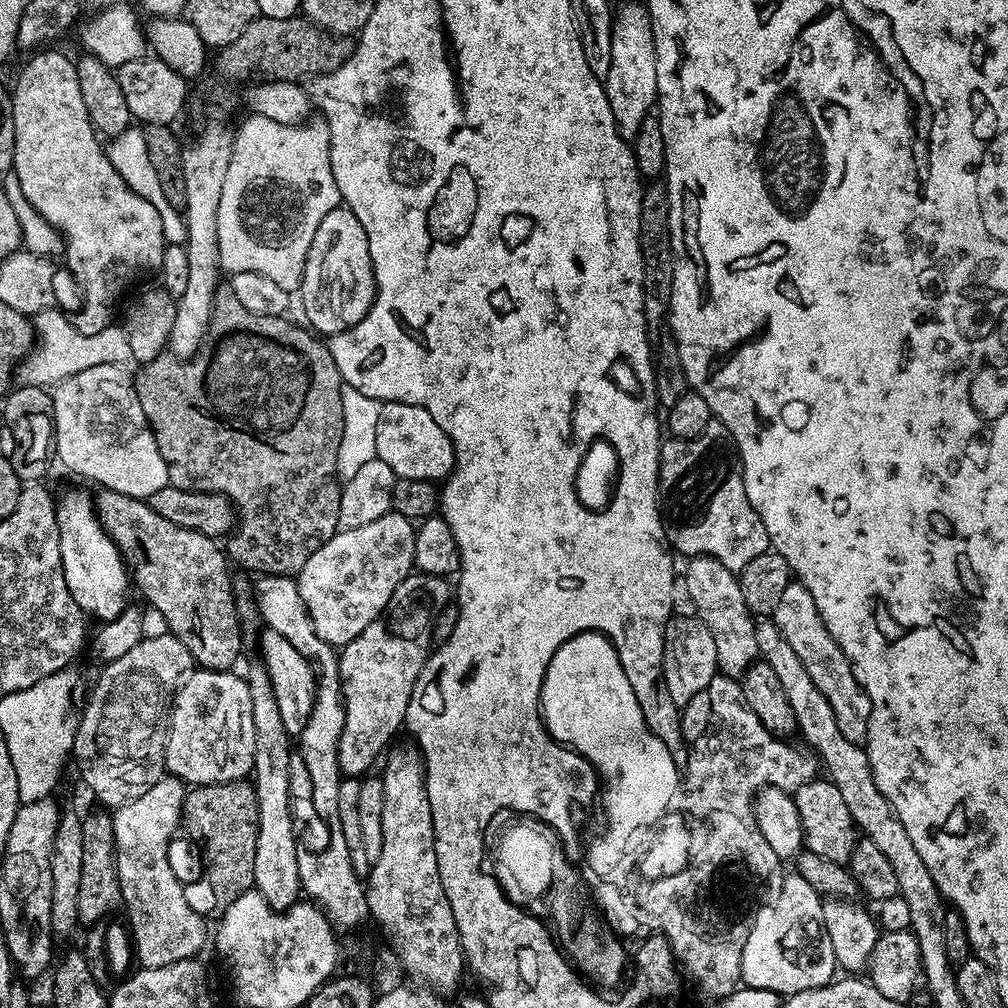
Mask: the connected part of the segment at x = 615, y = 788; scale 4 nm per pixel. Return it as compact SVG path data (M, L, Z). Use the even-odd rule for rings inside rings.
M579 632L558 646L540 687L540 714L548 735L589 760L602 781L604 829L588 844L587 871L594 877L628 851L636 822L659 816L675 787L672 761L660 742L645 731L642 708L630 690L616 645L601 632Z

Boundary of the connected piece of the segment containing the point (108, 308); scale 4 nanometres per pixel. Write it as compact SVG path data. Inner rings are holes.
M50 50L29 55L32 57L16 76L16 88L14 84L11 89L14 110L12 172L18 178L18 186L22 186L22 194L26 194L30 204L62 235L63 259L68 259L68 268L76 275L84 295L80 312L71 313L72 324L82 334L98 334L98 330L106 330L113 323L112 307L124 288L147 272L159 273L166 247L166 221L142 194L130 190L130 186L122 182L122 174L114 170L105 145L96 141L98 133L92 127L90 114L86 114L86 102L82 102L82 90L78 87L76 60L64 52L46 51Z

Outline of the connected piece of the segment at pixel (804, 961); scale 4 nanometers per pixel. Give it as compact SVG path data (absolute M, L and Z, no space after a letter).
M798 874L785 875L782 890L766 910L756 913L746 946L742 946L740 978L747 987L778 992L787 998L795 992L832 983L838 965L823 926L824 903L806 878Z

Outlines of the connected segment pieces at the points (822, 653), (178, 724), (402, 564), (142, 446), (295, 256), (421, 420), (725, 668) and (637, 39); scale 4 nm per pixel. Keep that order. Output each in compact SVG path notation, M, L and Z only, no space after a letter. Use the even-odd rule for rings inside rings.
M789 582L779 600L778 606L772 611L771 623L790 642L794 654L802 658L802 666L806 666L806 674L814 678L814 686L822 690L826 702L830 702L830 710L834 710L838 726L850 738L850 742L863 745L868 739L868 719L870 718L870 698L862 690L858 678L854 678L852 664L846 654L830 638L830 630L822 622L818 614L818 606L814 606L814 598L810 598L810 590L799 582Z
M209 668L193 670L184 677L179 688L176 689L170 705L170 719L167 721L168 737L166 738L166 750L164 751L164 766L172 776L184 782L188 786L202 784L225 784L235 780L244 780L251 777L254 766L254 706L250 702L250 690L247 679L243 675L235 676L235 671L211 672Z
M390 511L367 526L340 528L330 542L318 546L318 550L310 554L306 566L295 573L294 579L302 606L308 611L308 618L322 642L333 646L346 645L358 638L358 634L362 634L362 630L366 630L366 626L370 626L378 614L382 614L386 602L390 602L390 594L394 594L394 590L398 590L400 583L413 571L415 537L413 521Z
M118 364L90 366L90 370L82 370L55 385L52 392L56 427L54 456L74 475L84 480L93 480L100 488L147 501L149 496L158 494L158 490L169 487L168 471L162 450L158 450L158 442L146 422L146 414L142 414L142 402L138 402L133 377L124 372L127 371Z
M255 114L234 132L226 186L218 202L218 254L225 273L253 272L271 278L290 294L304 280L304 267L322 218L341 207L330 170L327 119L283 124Z
M393 400L382 403L375 441L375 459L386 462L386 466L390 466L398 478L443 482L456 464L452 439L446 430L442 430L442 426L438 426L438 422L434 422L434 418L430 418L430 414L426 414L422 406Z
M694 556L687 561L688 569L683 569L682 578L690 589L690 598L696 607L696 616L710 630L714 638L714 650L718 650L717 669L723 675L733 678L743 676L744 671L755 664L760 651L756 637L757 621L748 611L742 598L742 586L737 573L726 570L722 562L709 556Z
M624 4L615 9L612 18L612 41L610 42L610 74L602 82L604 93L614 110L614 122L620 136L632 142L643 120L657 107L658 62L654 54L654 30L647 7L640 4Z

